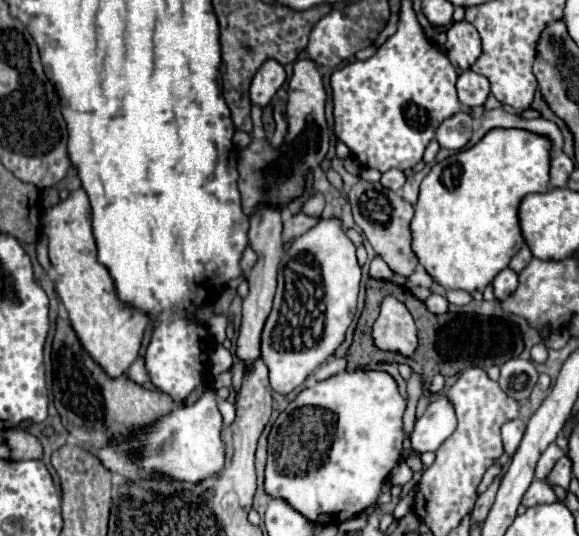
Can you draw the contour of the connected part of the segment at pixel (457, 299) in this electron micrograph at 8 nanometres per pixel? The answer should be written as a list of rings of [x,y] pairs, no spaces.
[[[449,290],[445,294],[445,298],[451,302],[451,304],[469,304],[471,302],[471,294],[469,292],[463,292],[463,290]]]

